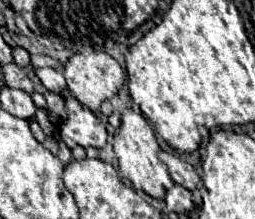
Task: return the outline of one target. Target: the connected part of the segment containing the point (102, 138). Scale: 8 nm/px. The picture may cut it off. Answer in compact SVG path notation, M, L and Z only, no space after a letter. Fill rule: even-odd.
M71 95L65 97L65 109L67 109L67 119L57 125L61 141L69 149L73 149L75 145L103 149L107 143L105 123Z

